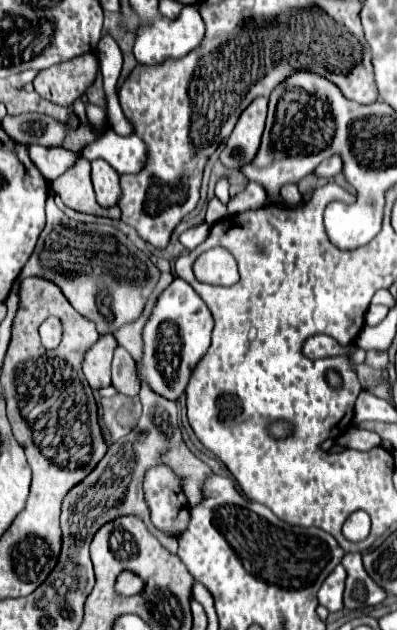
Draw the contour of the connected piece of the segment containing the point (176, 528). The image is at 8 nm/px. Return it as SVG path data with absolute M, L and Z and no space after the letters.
M152 466L146 470L144 500L150 510L150 520L160 532L178 538L190 524L190 508L182 480L170 472L170 466Z

